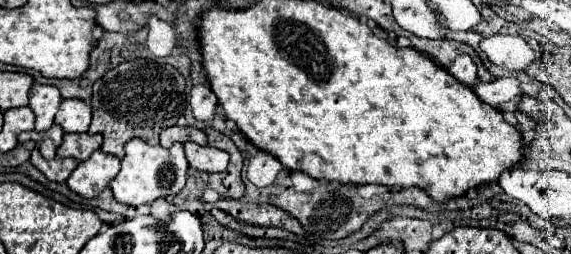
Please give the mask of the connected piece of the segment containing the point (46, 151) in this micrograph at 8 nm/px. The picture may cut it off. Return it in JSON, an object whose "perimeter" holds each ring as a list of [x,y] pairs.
{"perimeter":[[[51,125],[47,131],[43,131],[43,133],[39,133],[39,131],[23,131],[21,135],[19,135],[19,141],[23,143],[23,141],[29,141],[29,139],[33,139],[33,141],[37,141],[37,145],[39,145],[39,151],[41,151],[41,155],[45,157],[45,159],[53,159],[55,157],[55,149],[61,145],[61,141],[63,141],[63,131],[61,131],[61,127],[57,127],[57,125]]]}

